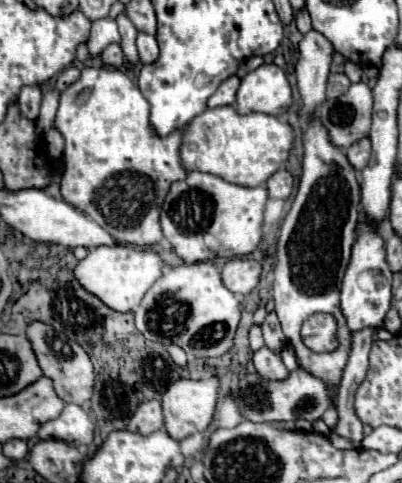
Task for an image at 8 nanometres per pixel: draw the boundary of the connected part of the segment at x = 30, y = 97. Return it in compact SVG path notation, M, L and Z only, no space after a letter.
M24 88L24 92L20 92L20 98L18 98L18 108L20 108L22 118L36 120L38 110L40 110L40 102L42 102L40 88Z

